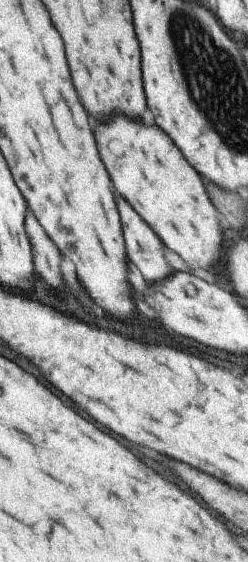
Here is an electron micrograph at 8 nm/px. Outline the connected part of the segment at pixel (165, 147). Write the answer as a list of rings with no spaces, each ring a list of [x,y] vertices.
[[[112,117],[106,123],[98,123],[94,129],[98,153],[114,189],[156,237],[180,257],[182,267],[188,265],[190,269],[214,271],[220,265],[224,225],[221,221],[216,223],[216,209],[210,203],[198,173],[190,169],[180,151],[170,145],[170,139],[160,129],[144,127],[144,123],[126,117]]]

